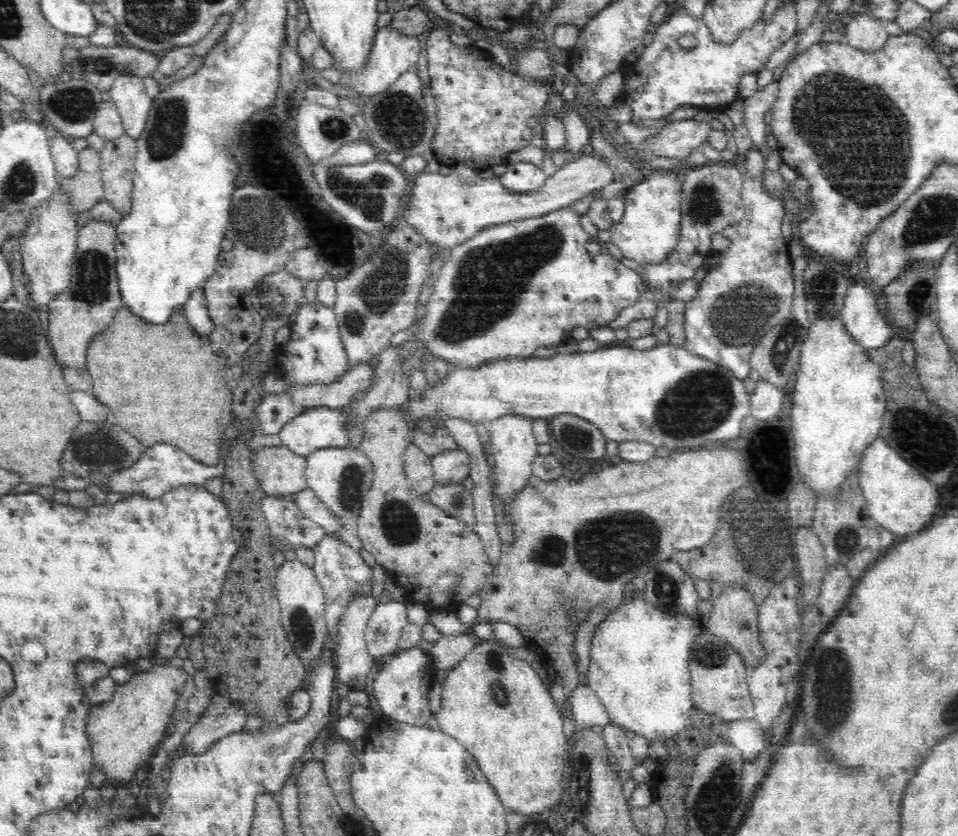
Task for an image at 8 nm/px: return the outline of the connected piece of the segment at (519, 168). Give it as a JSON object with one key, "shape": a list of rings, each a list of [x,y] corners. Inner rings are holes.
{"shape":[[[508,160],[506,172],[500,179],[512,190],[533,190],[540,186],[545,178],[546,174],[542,171],[542,166],[533,162],[512,163]]]}

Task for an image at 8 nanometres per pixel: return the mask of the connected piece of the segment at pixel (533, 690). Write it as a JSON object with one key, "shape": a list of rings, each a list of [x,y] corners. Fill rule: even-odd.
{"shape":[[[496,639],[476,641],[472,650],[454,668],[447,670],[447,676],[442,680],[437,719],[442,732],[458,738],[466,750],[476,756],[504,806],[520,814],[540,813],[563,799],[564,760],[567,760],[572,741],[566,739],[562,716],[552,700],[550,689],[528,662],[512,657],[506,648]]]}

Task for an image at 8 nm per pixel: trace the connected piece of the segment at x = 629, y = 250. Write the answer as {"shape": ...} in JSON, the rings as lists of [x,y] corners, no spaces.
{"shape":[[[661,171],[625,191],[619,200],[624,203],[622,218],[611,224],[610,236],[626,258],[638,264],[658,264],[675,249],[681,235],[682,187],[679,175]]]}

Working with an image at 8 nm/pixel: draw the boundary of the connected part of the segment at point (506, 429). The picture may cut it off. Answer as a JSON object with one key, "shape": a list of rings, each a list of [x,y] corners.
{"shape":[[[507,413],[485,423],[486,429],[491,436],[495,467],[498,484],[496,492],[501,495],[510,492],[514,488],[520,488],[531,476],[531,462],[538,452],[538,439],[534,432],[533,418],[521,413]]]}

